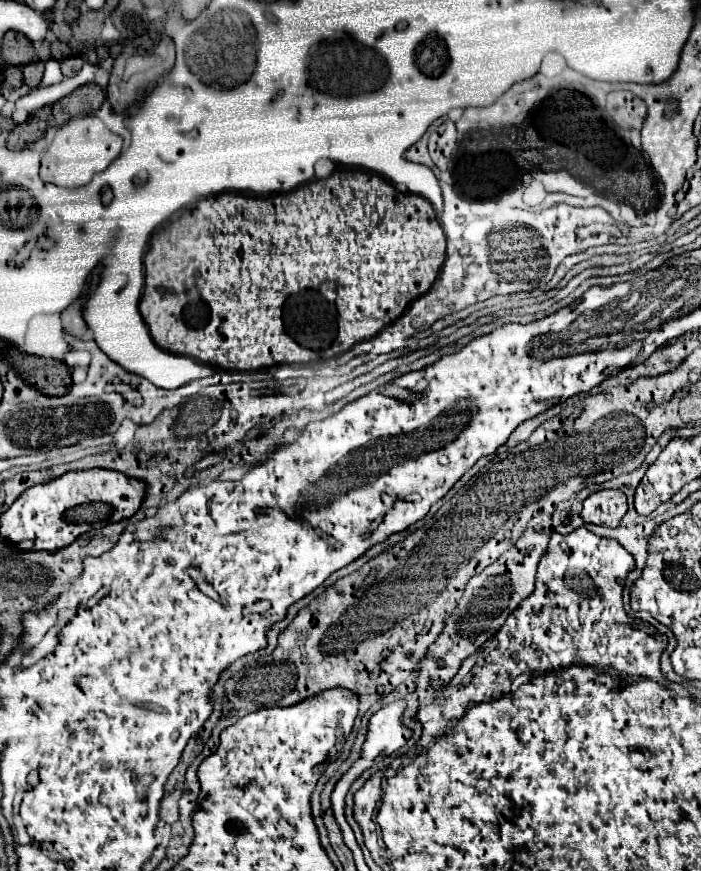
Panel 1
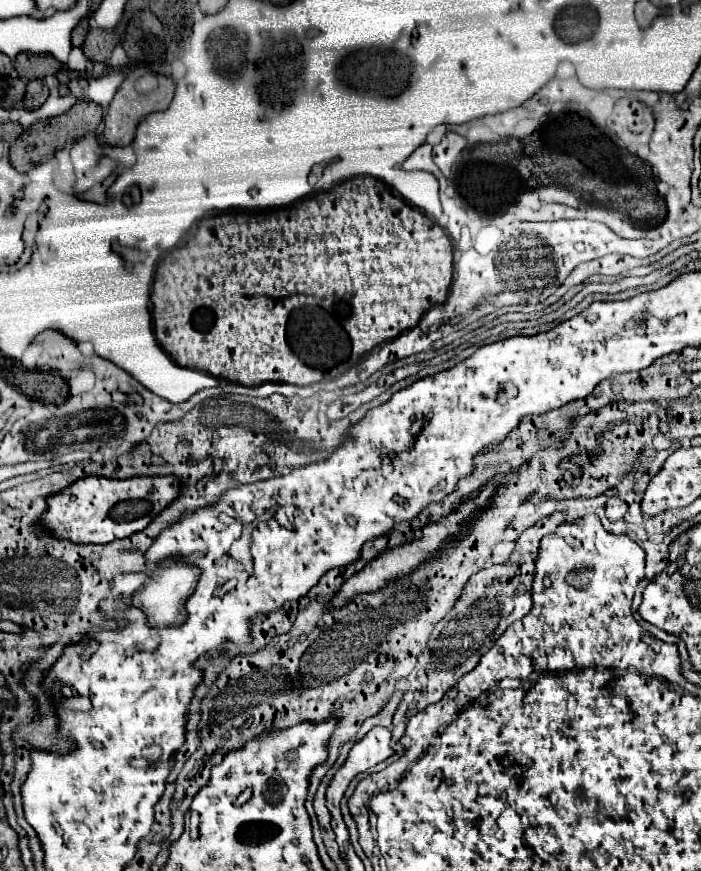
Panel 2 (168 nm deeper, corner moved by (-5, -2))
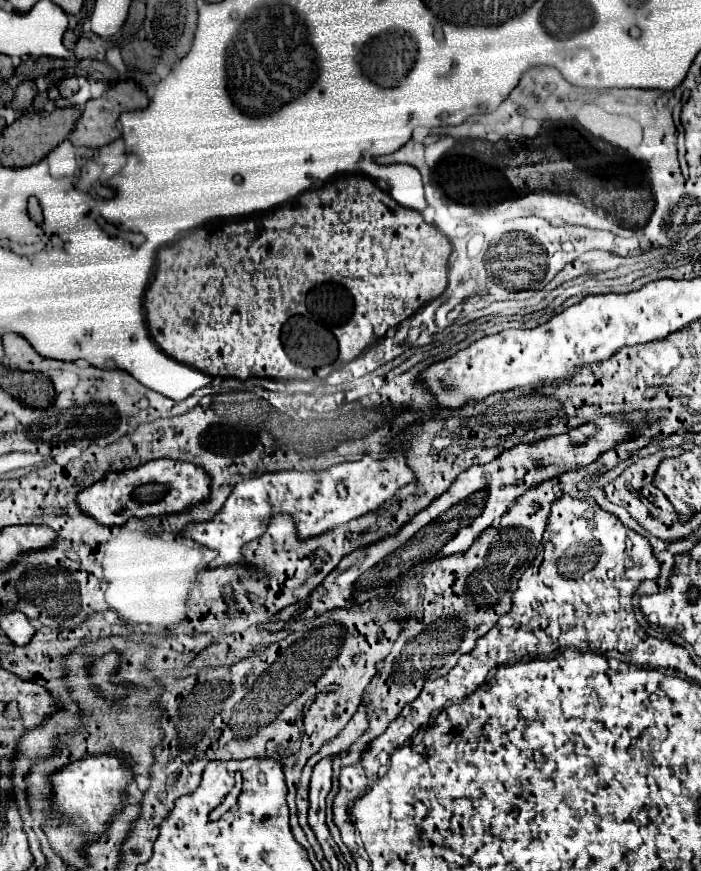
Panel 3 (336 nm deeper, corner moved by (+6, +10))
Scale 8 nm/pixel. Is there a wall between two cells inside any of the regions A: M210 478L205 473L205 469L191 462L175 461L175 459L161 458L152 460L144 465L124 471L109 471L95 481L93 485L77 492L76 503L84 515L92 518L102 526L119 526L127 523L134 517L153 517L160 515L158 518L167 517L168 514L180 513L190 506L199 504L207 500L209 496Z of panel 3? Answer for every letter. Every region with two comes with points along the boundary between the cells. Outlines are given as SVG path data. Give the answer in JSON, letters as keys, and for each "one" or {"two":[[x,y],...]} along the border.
{"A":"one"}

